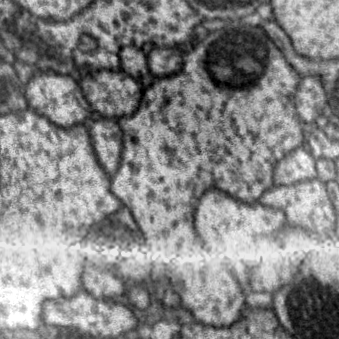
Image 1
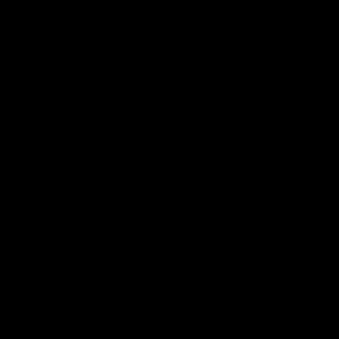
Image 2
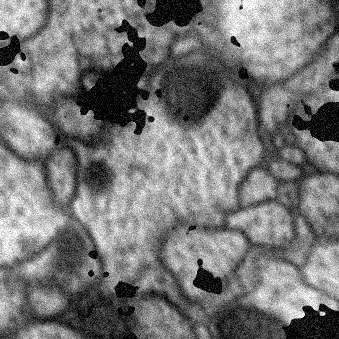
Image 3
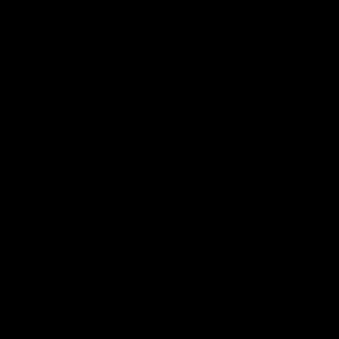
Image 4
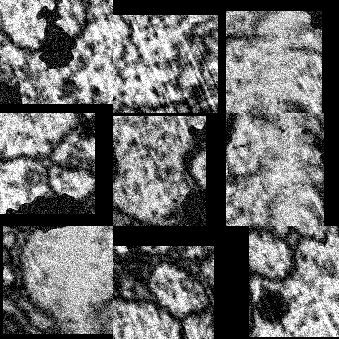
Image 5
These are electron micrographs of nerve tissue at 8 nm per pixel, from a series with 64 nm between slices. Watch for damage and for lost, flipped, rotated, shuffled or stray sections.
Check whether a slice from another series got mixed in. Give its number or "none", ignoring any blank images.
none

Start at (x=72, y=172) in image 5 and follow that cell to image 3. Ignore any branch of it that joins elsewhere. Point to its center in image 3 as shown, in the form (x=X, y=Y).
(x=46, y=303)

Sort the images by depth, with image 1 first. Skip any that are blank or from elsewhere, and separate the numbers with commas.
1, 3, 5

